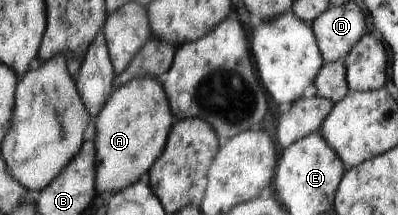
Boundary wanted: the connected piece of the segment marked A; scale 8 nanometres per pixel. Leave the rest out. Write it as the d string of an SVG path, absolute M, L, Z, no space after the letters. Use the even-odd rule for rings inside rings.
M135 77L127 84L112 90L108 101L101 107L96 116L96 192L100 194L107 191L120 191L139 181L142 174L147 173L153 163L163 154L165 142L173 126L173 114L171 112L161 79L153 77Z

